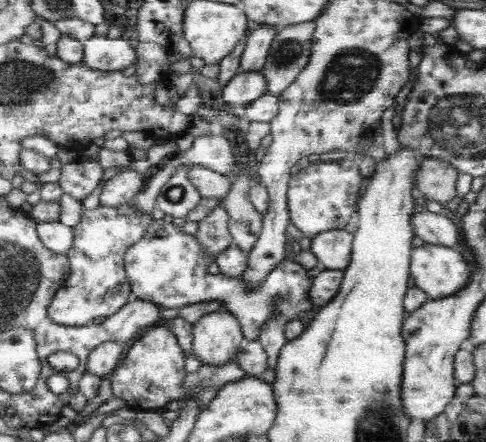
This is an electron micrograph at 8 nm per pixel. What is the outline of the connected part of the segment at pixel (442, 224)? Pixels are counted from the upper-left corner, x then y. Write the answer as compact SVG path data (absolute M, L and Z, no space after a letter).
M412 211L410 226L412 232L419 236L423 243L459 249L458 231L452 221L444 217L443 212Z

